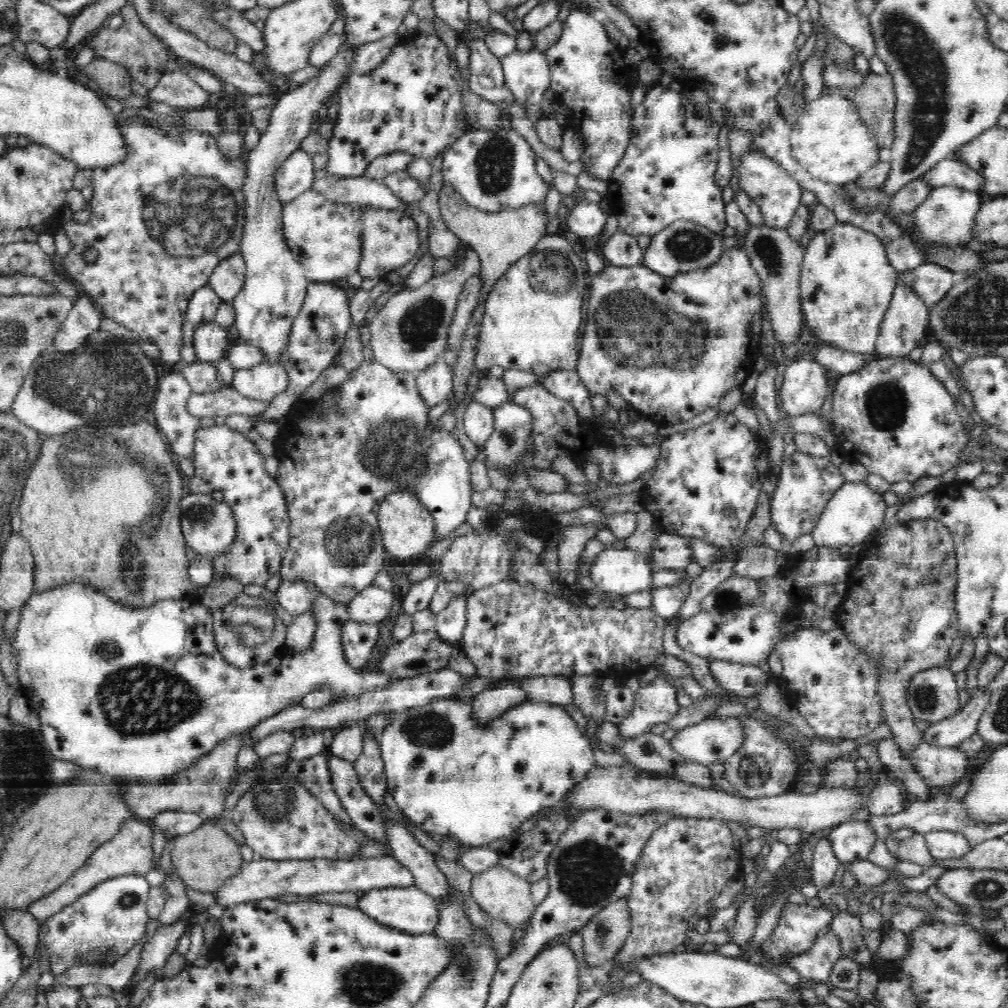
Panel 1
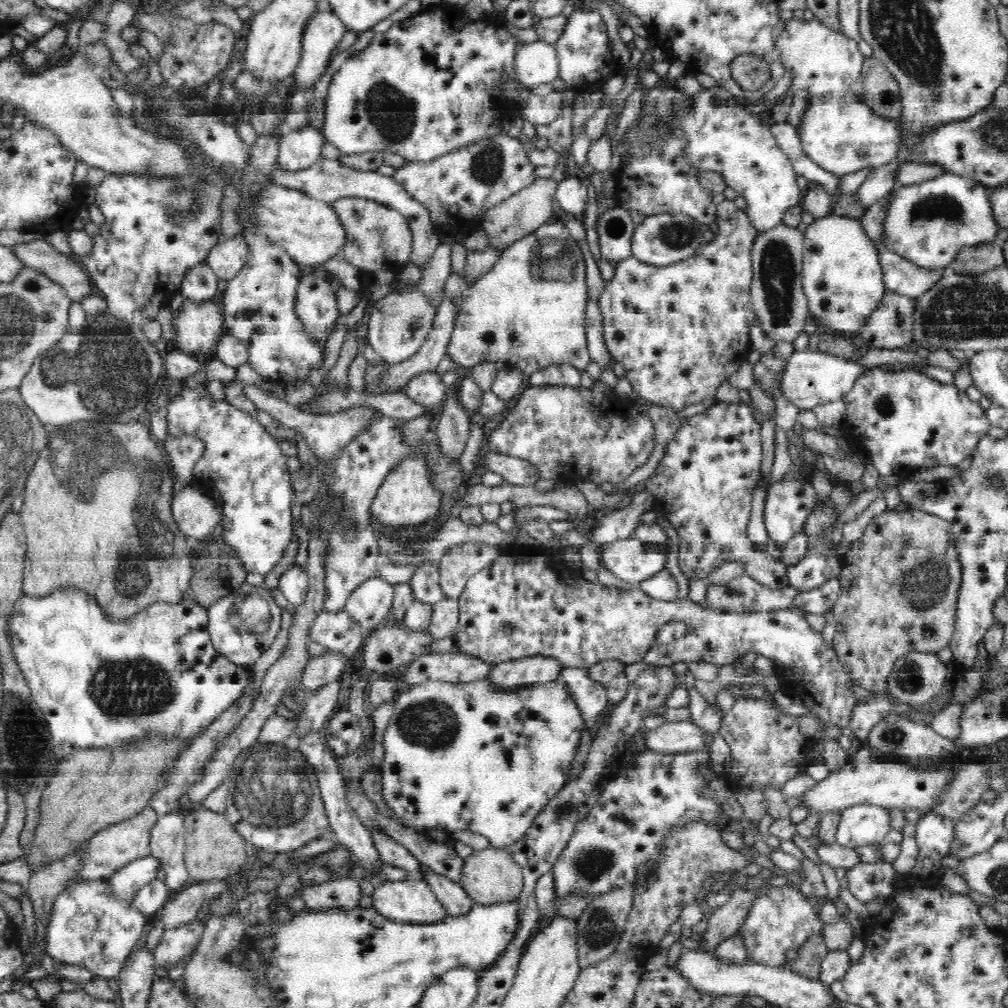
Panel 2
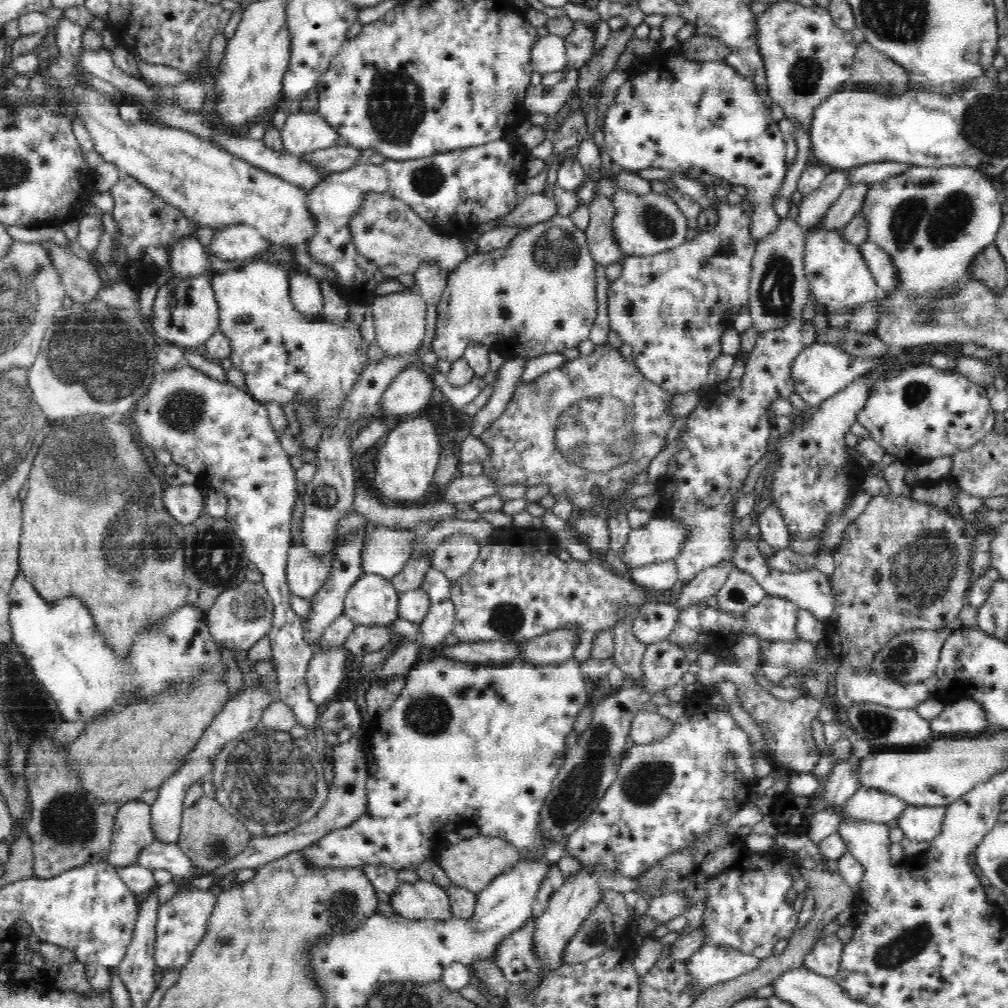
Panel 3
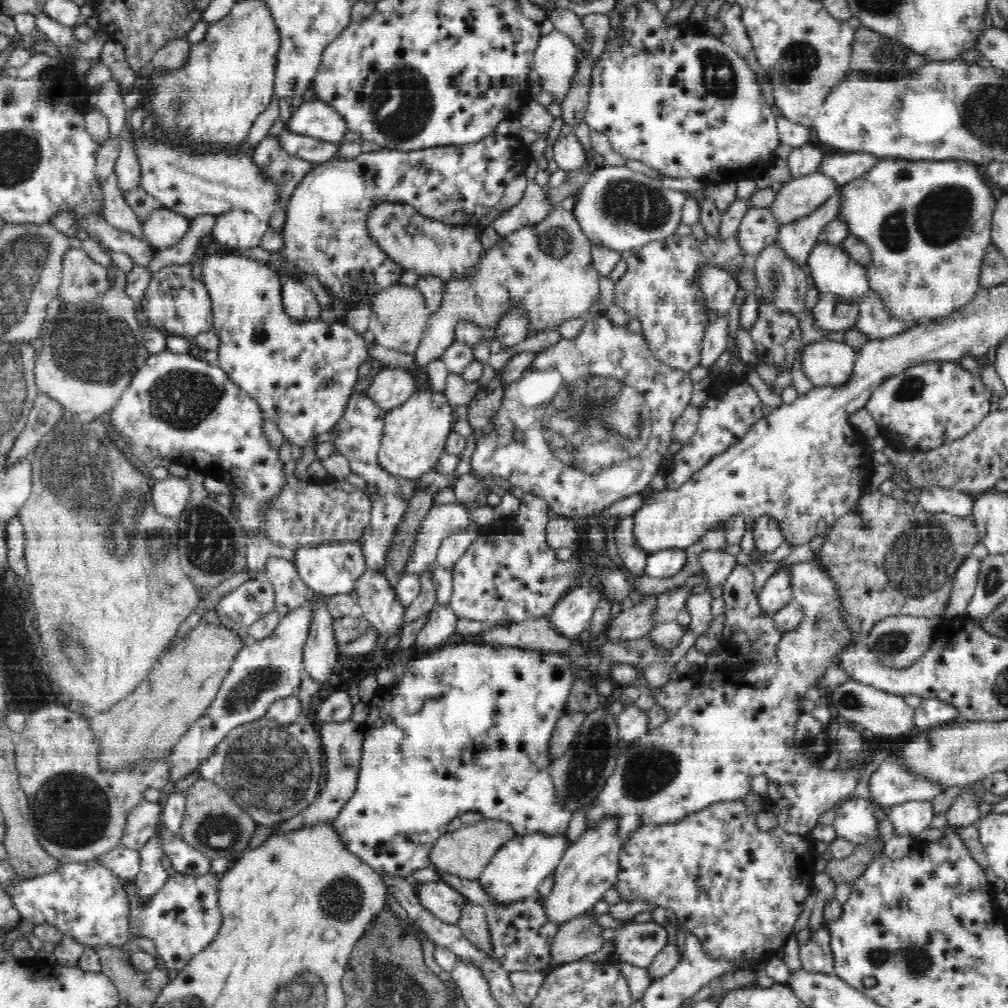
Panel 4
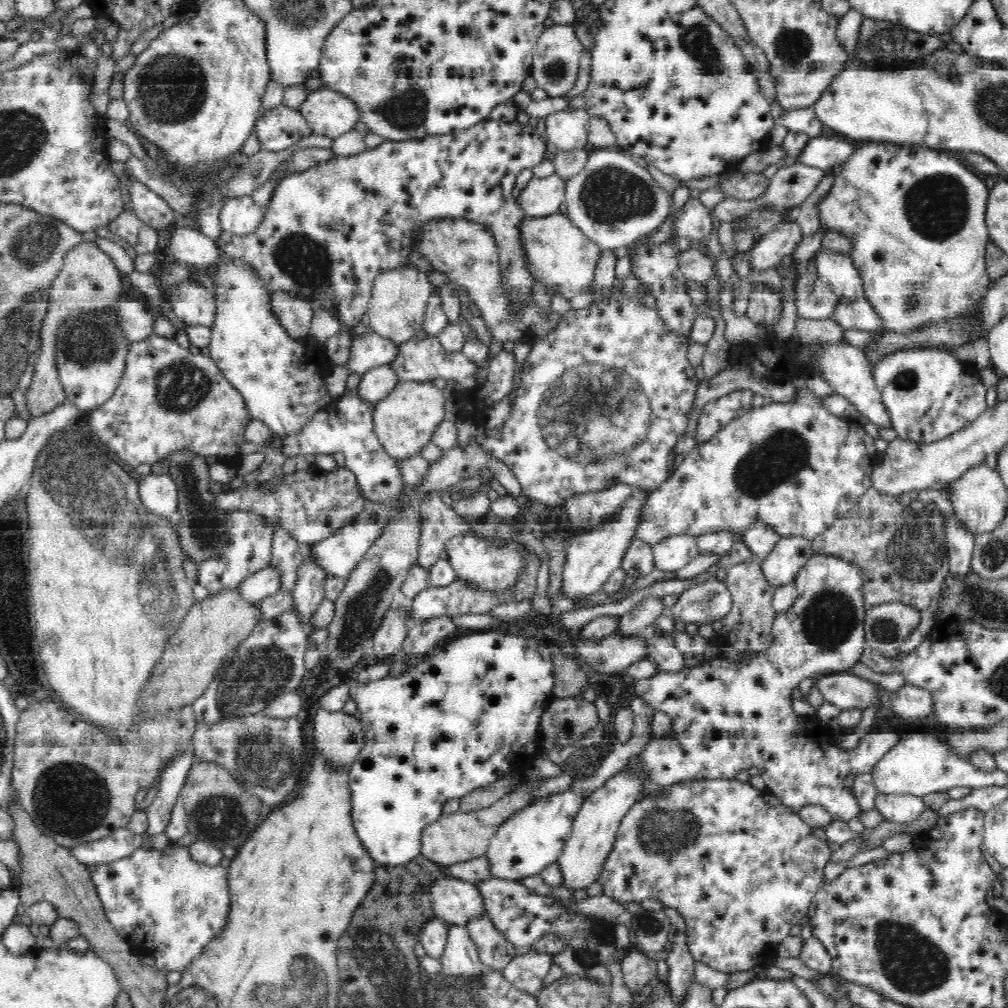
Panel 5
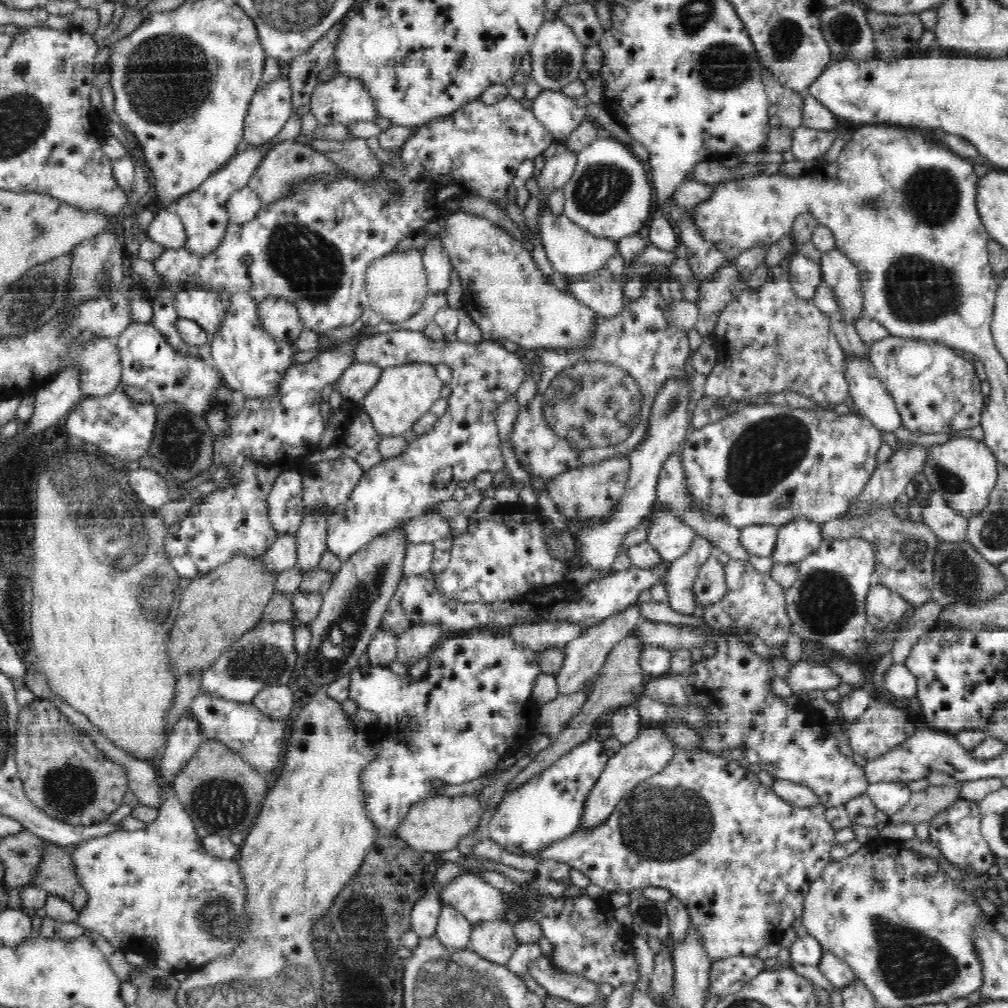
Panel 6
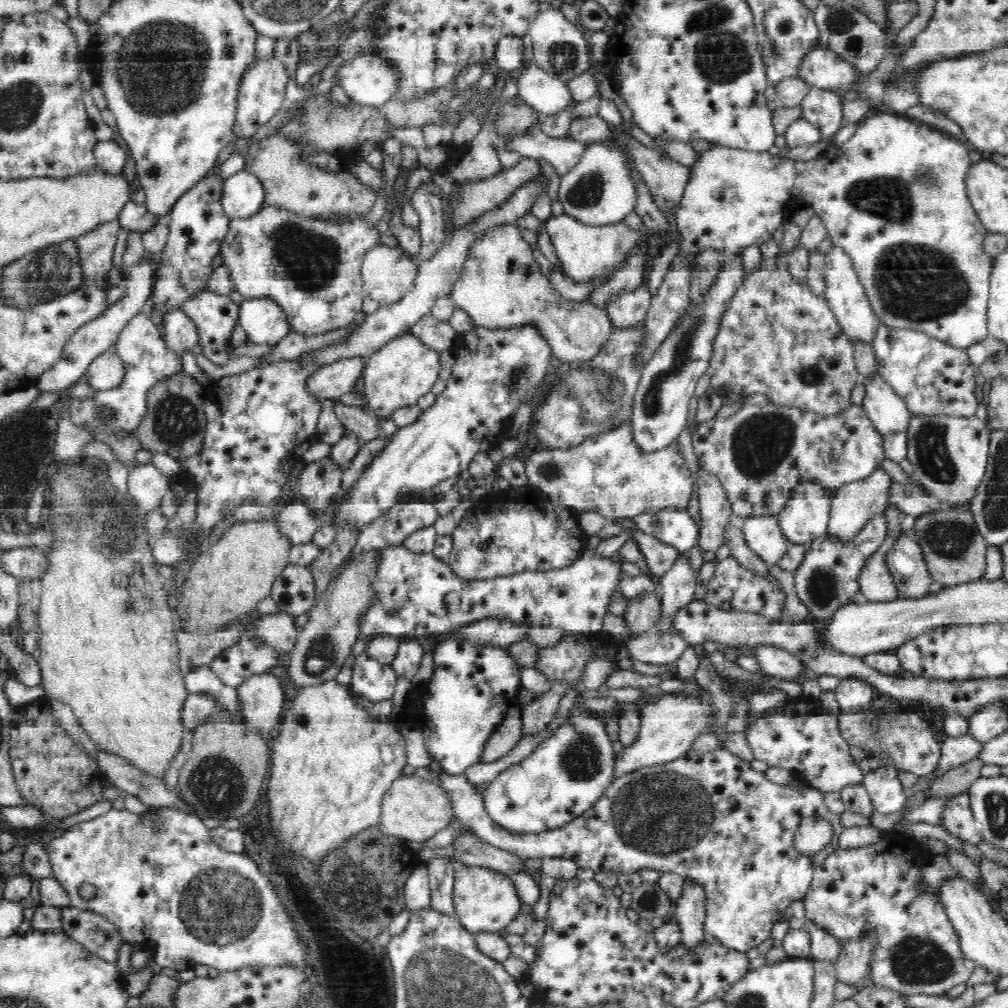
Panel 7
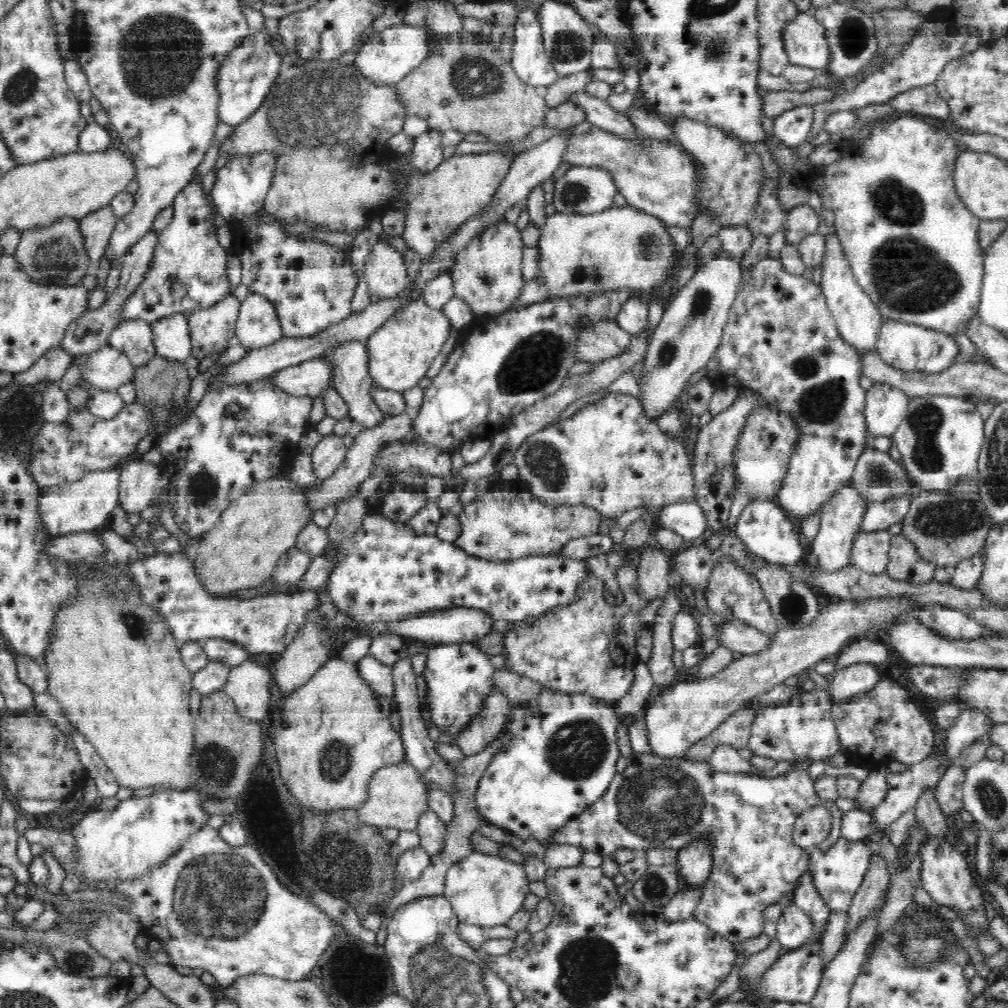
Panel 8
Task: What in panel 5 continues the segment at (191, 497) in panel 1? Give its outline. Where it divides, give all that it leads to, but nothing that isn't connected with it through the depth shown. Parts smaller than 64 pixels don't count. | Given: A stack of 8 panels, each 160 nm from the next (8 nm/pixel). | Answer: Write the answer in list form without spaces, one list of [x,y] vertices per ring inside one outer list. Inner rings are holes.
[[[169,473],[142,475],[139,487],[141,501],[150,513],[164,517],[176,514],[178,489]]]

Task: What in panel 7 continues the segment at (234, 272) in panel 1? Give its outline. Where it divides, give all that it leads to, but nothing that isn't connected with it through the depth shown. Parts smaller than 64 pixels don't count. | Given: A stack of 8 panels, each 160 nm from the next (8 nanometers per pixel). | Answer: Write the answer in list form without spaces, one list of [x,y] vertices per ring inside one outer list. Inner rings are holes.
[[[248,169],[224,179],[222,190],[220,204],[231,219],[251,217],[266,205],[264,187]]]

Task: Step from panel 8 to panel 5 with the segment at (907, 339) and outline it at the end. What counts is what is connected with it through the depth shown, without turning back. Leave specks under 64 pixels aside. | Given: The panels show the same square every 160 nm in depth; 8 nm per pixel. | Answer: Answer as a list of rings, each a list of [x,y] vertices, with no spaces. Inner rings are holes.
[[[911,351],[888,357],[873,369],[873,384],[880,392],[881,404],[889,414],[892,428],[902,441],[928,444],[946,438],[988,410],[986,386],[971,376],[953,354],[940,351]]]

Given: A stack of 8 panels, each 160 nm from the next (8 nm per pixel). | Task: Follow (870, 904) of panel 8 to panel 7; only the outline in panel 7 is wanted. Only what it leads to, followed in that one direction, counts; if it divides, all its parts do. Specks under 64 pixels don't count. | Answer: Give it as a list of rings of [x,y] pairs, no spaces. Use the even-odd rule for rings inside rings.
[[[868,934],[866,940],[850,942],[841,947],[835,962],[838,980],[846,984],[859,984],[859,988],[863,989],[865,986],[862,978],[869,972],[868,963],[870,951],[873,949],[873,934]]]

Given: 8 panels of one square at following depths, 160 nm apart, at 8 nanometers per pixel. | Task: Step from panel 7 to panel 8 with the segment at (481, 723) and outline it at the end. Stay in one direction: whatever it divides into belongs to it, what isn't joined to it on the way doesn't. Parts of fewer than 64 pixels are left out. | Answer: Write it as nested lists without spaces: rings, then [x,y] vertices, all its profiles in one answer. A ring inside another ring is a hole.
[[[467,642],[435,644],[435,647],[428,649],[427,661],[422,675],[427,682],[427,702],[429,703],[427,708],[430,710],[434,725],[444,726],[444,730],[448,730],[450,734],[460,736],[472,724],[472,720],[482,713],[486,698],[496,690],[495,684],[491,681],[495,668],[490,664],[489,658],[490,655]]]

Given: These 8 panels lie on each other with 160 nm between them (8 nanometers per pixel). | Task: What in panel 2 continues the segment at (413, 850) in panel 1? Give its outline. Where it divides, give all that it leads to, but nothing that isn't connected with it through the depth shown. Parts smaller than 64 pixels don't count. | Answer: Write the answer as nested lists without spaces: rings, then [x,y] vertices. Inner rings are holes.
[[[422,866],[424,881],[436,894],[438,901],[446,908],[449,916],[465,916],[474,906],[474,901],[465,892],[460,883],[453,882],[450,878],[431,871]]]

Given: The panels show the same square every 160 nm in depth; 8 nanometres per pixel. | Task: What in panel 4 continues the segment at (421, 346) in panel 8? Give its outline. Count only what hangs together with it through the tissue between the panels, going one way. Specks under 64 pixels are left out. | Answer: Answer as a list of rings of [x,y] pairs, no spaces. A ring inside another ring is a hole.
[[[432,390],[413,392],[409,399],[402,404],[385,411],[384,428],[380,450],[378,452],[378,461],[380,468],[395,480],[416,480],[425,472],[434,468],[434,464],[442,452],[446,450],[446,440],[454,432],[454,418],[452,417],[453,407],[447,401],[443,393],[437,393]]]

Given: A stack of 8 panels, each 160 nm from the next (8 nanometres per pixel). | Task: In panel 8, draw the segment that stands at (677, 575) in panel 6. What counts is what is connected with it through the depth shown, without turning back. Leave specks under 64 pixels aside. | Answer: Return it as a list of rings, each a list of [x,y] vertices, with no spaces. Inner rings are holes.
[[[670,588],[664,594],[664,604],[658,610],[652,626],[653,651],[647,662],[657,690],[668,687],[676,676],[676,666],[672,661],[672,652],[675,648],[671,639],[671,624],[675,614],[682,611],[681,608],[680,599],[674,593],[674,589]]]

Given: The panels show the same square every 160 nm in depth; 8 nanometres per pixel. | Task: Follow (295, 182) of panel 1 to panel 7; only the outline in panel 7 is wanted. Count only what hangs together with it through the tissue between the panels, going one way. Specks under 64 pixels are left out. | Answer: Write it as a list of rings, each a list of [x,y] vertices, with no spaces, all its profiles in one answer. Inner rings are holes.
[[[354,56],[336,72],[334,86],[344,89],[353,104],[378,108],[398,90],[397,72],[372,56]]]

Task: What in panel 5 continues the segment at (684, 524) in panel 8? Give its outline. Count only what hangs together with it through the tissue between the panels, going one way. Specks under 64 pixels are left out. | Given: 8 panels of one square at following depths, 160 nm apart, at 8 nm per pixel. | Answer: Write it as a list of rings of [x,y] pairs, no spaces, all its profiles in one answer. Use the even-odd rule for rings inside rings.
[[[674,536],[652,545],[656,569],[667,574],[684,568],[699,554],[695,537]]]

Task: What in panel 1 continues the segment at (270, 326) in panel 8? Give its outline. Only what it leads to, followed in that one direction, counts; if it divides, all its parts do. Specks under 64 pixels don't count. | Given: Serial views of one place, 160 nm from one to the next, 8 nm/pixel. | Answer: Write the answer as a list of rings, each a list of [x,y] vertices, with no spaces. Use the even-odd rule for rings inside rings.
[[[309,283],[307,297],[304,298],[299,317],[293,323],[288,347],[280,360],[280,365],[288,371],[289,385],[282,394],[278,394],[269,402],[268,408],[262,414],[264,422],[273,422],[290,413],[301,393],[333,364],[334,357],[344,344],[344,337],[352,324],[349,307],[350,299],[342,288],[329,286],[328,283]]]

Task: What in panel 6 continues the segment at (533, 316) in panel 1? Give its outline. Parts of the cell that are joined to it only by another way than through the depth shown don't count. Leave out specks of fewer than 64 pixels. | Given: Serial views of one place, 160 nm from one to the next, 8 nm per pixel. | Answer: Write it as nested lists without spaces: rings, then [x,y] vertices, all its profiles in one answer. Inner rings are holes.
[[[548,210],[542,211],[540,232],[542,232],[542,244],[548,252],[548,258],[560,274],[568,274],[568,276],[572,274],[580,278],[588,272],[601,270],[618,253],[617,242],[592,236],[563,214],[556,216]]]

